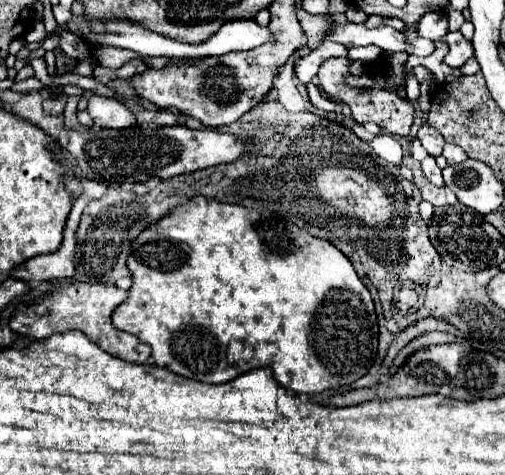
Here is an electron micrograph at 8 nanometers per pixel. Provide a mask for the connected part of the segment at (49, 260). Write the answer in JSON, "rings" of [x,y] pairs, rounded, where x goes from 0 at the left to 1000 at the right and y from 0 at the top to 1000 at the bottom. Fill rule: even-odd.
{"rings":[[[149,421],[145,442],[133,459],[121,522],[105,535],[69,539],[69,543],[46,552],[34,568],[26,568],[26,585],[46,589],[46,594],[141,585],[149,577],[149,493],[152,493],[152,472],[156,472],[160,446],[164,446],[164,425]]]}

